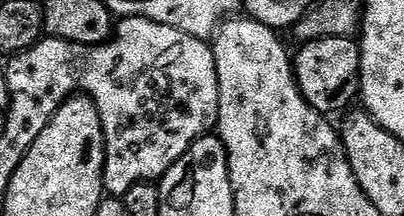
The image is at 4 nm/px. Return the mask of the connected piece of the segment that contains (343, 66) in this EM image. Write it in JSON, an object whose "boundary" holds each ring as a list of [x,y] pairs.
{"boundary":[[[329,37],[328,39],[310,39],[294,52],[293,66],[295,80],[303,99],[309,101],[313,109],[322,115],[334,116],[334,111],[346,112],[351,102],[359,95],[359,70],[361,57],[359,44],[351,37]]]}

